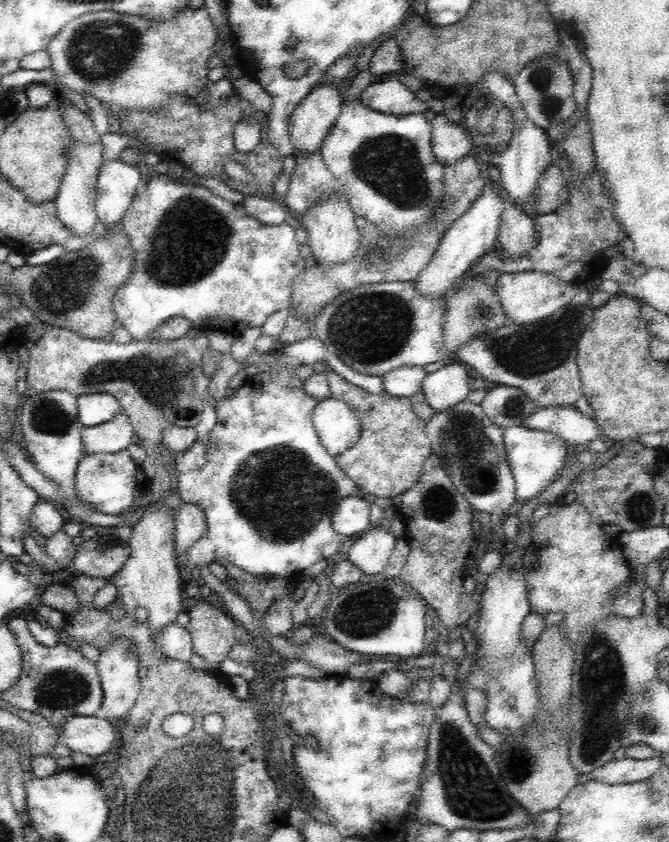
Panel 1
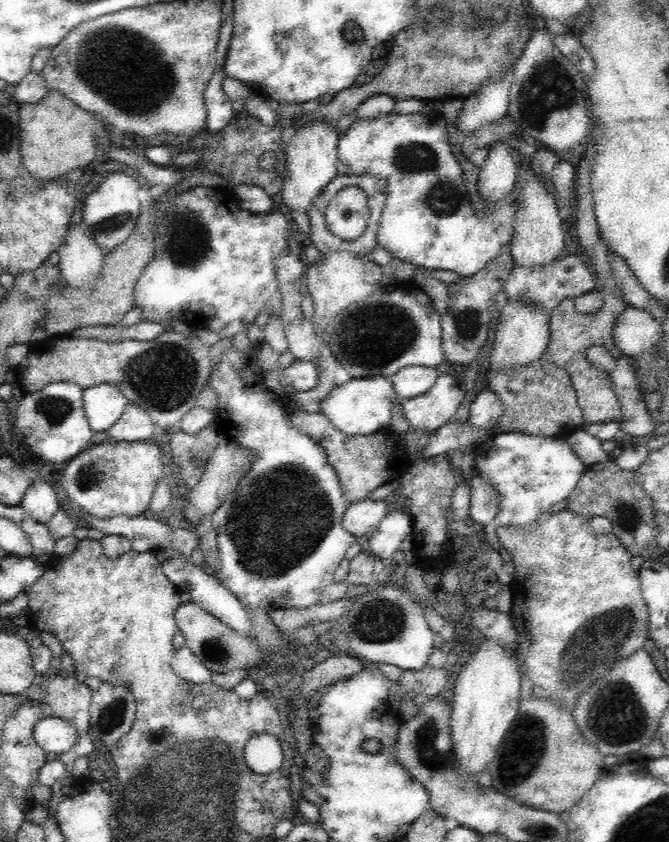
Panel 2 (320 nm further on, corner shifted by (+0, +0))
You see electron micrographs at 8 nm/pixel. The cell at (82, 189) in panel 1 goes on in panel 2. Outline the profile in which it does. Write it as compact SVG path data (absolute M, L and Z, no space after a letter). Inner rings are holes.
M83 220L69 226L57 253L61 277L77 288L84 288L96 280L105 256Z

